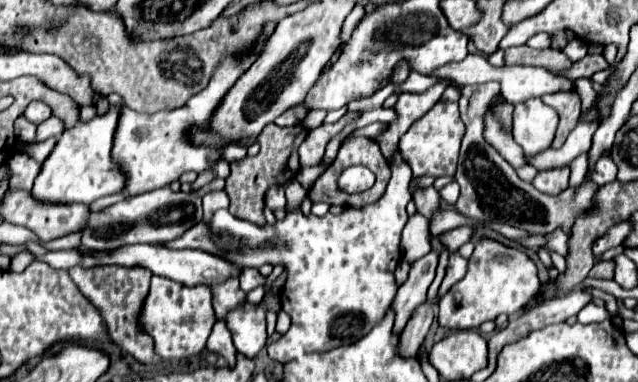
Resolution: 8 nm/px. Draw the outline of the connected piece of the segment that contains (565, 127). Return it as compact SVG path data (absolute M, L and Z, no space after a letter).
M573 91L573 93L553 93L553 95L543 95L541 97L545 105L549 107L555 107L557 113L559 113L559 127L557 127L557 133L555 133L555 139L553 139L553 145L555 149L559 149L567 135L573 131L573 127L577 125L579 121L579 115L581 115L581 99L579 95Z

